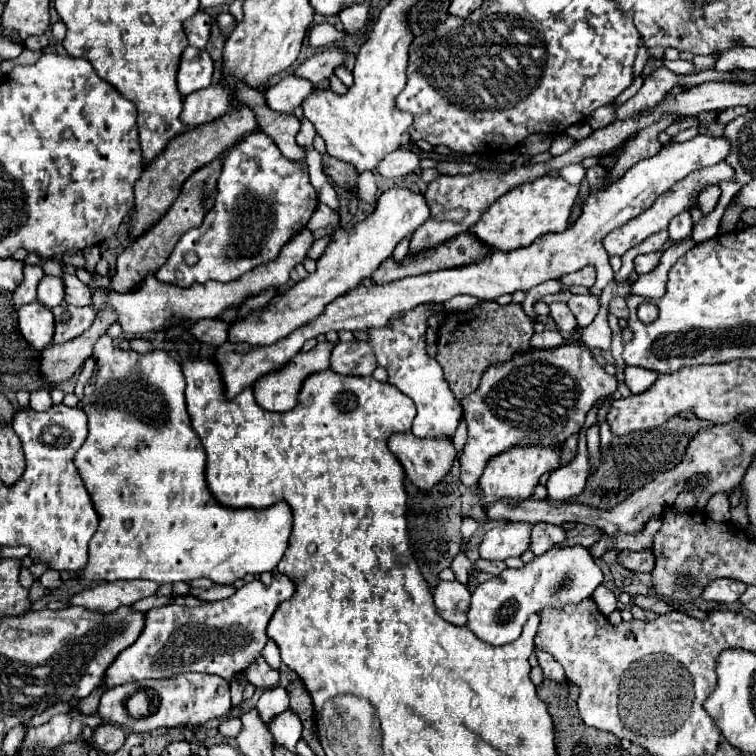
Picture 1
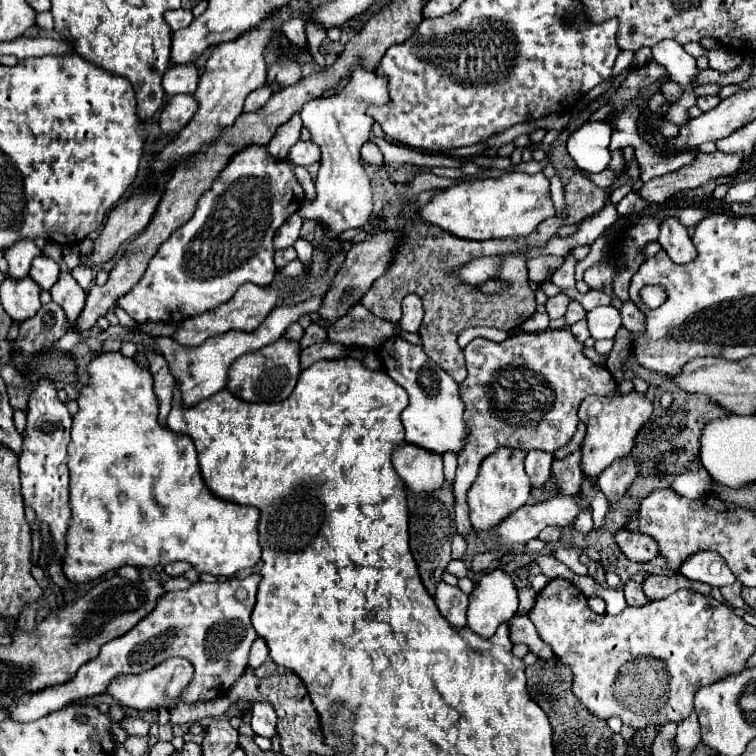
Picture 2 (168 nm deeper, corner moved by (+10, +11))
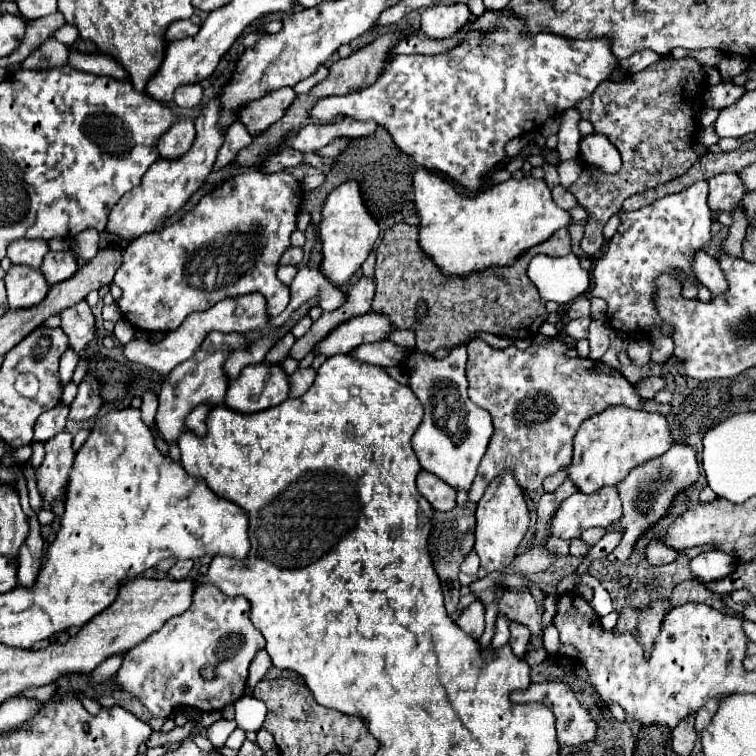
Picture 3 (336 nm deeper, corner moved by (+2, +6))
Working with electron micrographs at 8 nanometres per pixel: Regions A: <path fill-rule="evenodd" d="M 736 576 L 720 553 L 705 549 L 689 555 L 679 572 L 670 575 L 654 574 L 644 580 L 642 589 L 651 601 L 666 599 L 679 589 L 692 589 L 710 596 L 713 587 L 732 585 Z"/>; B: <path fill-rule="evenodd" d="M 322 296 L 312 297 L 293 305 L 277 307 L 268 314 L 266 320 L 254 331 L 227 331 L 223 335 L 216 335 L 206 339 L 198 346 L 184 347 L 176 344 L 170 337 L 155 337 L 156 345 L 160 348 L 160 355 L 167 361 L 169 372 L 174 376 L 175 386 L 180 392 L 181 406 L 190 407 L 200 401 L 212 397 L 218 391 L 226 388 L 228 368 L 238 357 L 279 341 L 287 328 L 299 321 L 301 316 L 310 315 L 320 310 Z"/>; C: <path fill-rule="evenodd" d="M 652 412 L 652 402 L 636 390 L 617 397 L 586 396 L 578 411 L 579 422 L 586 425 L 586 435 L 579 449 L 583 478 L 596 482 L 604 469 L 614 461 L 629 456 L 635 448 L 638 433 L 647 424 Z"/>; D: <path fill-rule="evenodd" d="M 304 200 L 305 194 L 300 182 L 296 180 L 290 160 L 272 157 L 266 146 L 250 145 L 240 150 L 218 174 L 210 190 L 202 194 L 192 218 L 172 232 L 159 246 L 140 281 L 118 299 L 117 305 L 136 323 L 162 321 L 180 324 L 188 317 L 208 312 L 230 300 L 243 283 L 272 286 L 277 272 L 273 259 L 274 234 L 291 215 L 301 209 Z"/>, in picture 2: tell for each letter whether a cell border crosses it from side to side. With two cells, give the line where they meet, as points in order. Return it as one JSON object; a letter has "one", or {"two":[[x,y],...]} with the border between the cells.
{"A":{"two":[[678,572],[690,580],[698,580],[711,588]]},"B":"one","C":"one","D":"one"}

